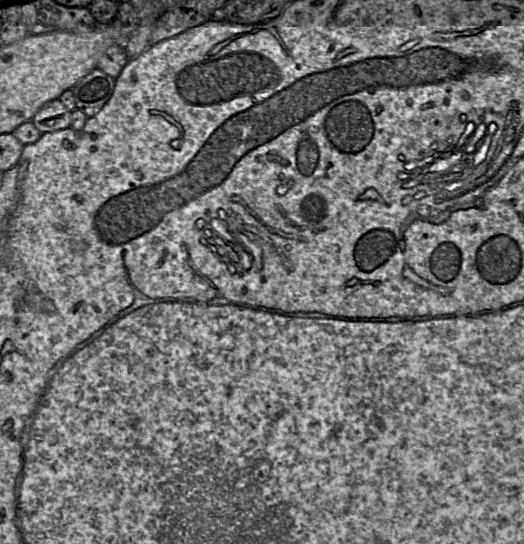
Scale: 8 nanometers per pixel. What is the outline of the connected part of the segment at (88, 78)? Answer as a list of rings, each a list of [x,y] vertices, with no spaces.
[[[95,68],[72,88],[76,108],[87,117],[94,116],[109,100],[114,86],[114,78]]]

